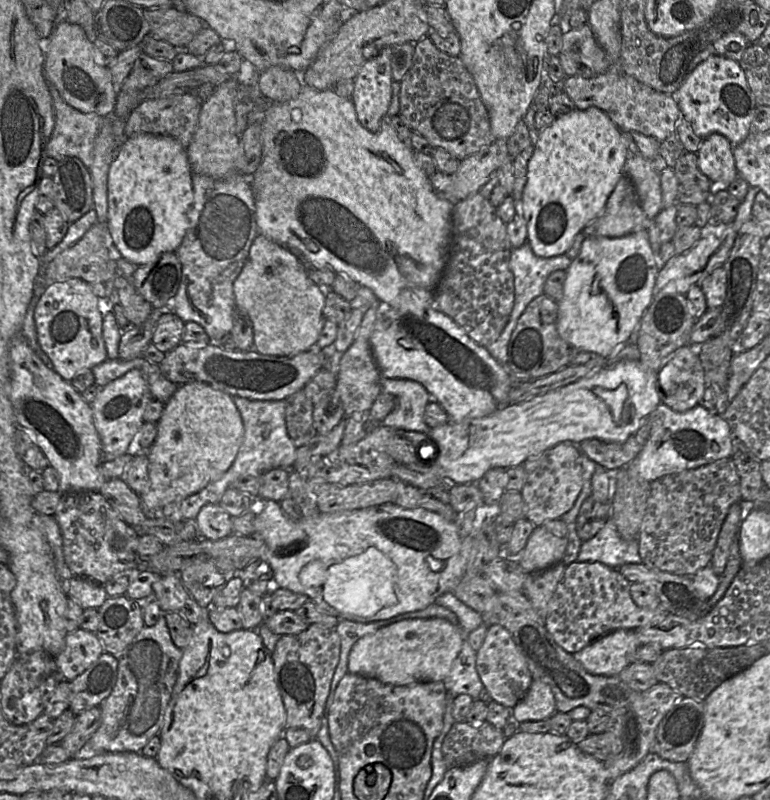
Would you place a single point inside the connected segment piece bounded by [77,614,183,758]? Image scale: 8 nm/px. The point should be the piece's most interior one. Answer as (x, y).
(132, 714)

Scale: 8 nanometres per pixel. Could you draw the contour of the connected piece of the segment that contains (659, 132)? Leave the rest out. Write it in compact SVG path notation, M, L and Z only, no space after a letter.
M618 63L617 66L611 65L609 70L593 78L567 76L564 79L563 91L573 101L577 109L585 110L591 106L595 106L603 110L621 131L635 131L652 137L659 142L675 132L677 121L681 117L679 107L671 94L656 91L648 85L639 82L634 77L625 74L618 67Z

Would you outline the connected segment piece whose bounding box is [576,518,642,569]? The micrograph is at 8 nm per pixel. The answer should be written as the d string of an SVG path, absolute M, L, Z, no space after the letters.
M609 518L593 538L582 542L576 562L599 562L612 569L625 564L640 564L638 538L621 538L615 523Z

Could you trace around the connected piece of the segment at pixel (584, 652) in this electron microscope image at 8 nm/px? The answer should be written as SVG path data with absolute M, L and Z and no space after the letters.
M619 629L599 637L572 655L593 675L616 676L634 661L634 654L640 646L635 630Z

